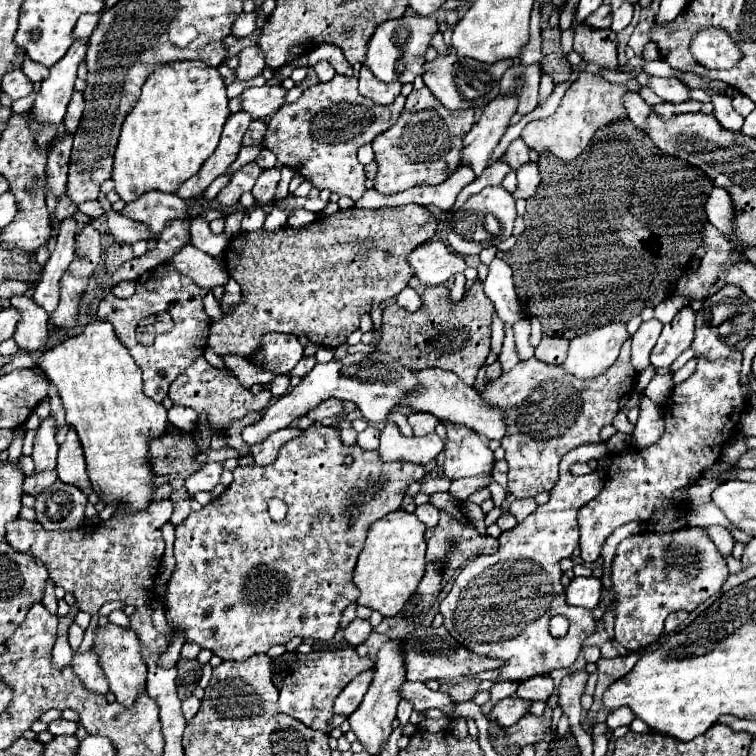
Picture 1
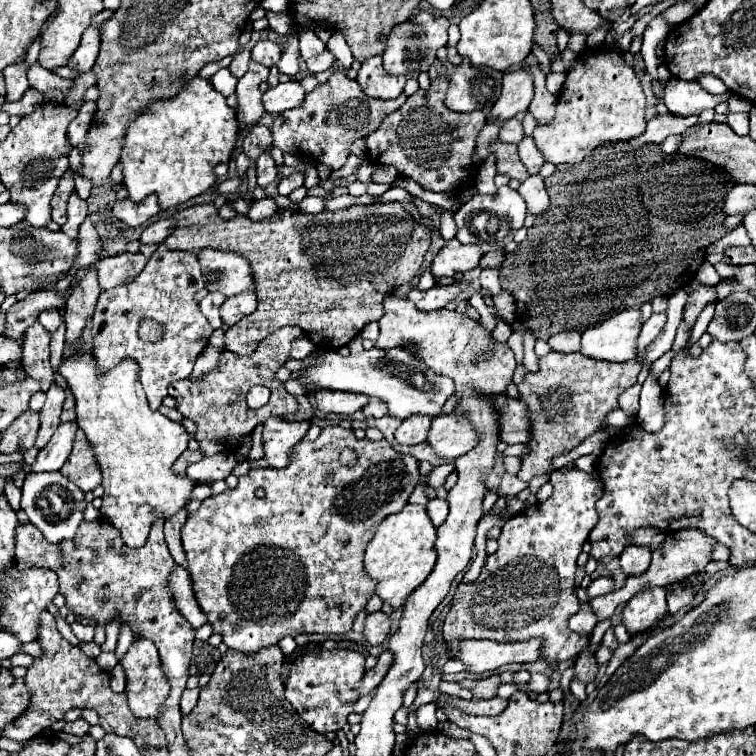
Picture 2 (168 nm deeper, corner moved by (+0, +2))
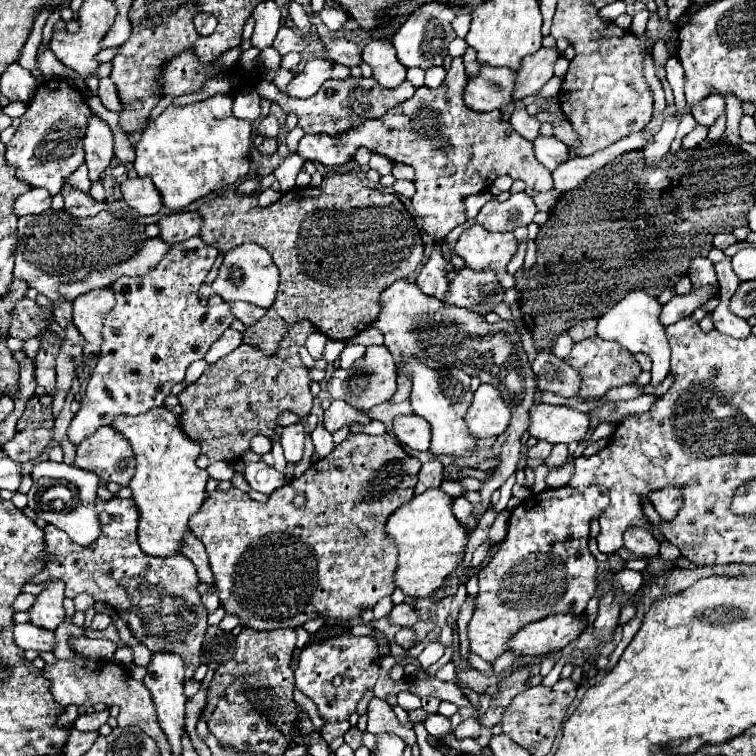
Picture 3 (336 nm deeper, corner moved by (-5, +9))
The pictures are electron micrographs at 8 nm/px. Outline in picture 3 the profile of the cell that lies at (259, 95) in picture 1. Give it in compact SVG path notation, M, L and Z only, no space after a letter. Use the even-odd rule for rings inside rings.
M326 57L308 59L304 71L300 71L290 81L290 85L284 93L290 95L290 97L300 97L300 99L312 97L322 87L322 83L332 77L332 67L334 67L334 63Z

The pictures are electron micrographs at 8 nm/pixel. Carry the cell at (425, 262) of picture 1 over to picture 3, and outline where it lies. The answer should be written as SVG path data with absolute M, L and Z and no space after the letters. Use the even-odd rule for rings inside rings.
M480 225L468 227L458 243L456 253L464 259L470 269L496 269L498 273L506 271L506 265L514 257L518 241L514 233L492 233Z

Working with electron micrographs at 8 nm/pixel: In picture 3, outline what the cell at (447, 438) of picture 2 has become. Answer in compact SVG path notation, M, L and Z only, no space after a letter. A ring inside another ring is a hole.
M482 383L474 393L474 403L466 415L470 431L480 439L494 437L508 427L510 419L510 409L502 401L500 391L488 383Z

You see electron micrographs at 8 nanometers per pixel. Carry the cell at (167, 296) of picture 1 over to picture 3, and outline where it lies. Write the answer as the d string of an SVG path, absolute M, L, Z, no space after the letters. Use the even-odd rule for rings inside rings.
M200 237L172 245L166 257L144 277L120 277L112 291L116 293L116 307L104 319L104 343L100 351L98 365L86 387L86 395L80 401L80 411L74 415L68 427L68 439L78 445L84 437L96 433L104 425L112 425L120 415L140 415L154 407L162 407L170 389L184 379L188 365L196 359L204 359L210 345L222 337L230 323L236 319L232 315L230 303L204 305L198 299L198 289L204 283L208 271L212 269L218 257L218 249L204 243Z

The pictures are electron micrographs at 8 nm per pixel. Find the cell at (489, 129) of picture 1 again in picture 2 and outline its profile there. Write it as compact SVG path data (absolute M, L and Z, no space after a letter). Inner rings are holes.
M525 70L503 76L503 90L491 108L491 118L511 120L517 112L525 112L533 100L533 80Z

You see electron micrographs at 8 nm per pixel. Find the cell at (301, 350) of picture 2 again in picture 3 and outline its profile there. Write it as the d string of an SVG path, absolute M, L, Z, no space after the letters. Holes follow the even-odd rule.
M314 331L314 333L308 337L308 341L306 341L306 349L308 349L308 353L310 353L314 359L322 359L326 341L328 341L328 337L326 337L324 333Z

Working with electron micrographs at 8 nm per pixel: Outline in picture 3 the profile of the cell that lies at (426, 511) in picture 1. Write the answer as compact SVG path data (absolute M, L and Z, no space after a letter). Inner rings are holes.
M464 497L454 499L452 511L454 511L454 515L456 515L458 521L462 521L462 523L466 523L466 525L472 525L472 511L474 511L474 505L468 503Z

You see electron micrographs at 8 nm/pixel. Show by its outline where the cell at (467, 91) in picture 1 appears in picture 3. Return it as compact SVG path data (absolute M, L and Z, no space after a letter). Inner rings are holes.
M482 65L478 77L468 79L464 101L470 109L488 113L512 103L512 91L516 83L516 71L508 67Z

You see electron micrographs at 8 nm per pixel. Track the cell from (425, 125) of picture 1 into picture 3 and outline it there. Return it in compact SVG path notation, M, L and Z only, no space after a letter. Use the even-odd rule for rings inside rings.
M454 57L452 67L438 89L418 87L412 99L396 105L380 119L360 123L344 135L304 135L296 153L306 161L338 167L348 163L356 149L366 147L372 153L388 157L390 161L410 165L416 173L416 195L412 197L414 211L420 215L424 231L440 243L456 225L466 223L464 199L484 191L500 175L522 179L530 197L554 187L552 173L538 163L532 143L520 137L508 121L502 121L500 111L478 113L464 105L466 81L464 61L462 57Z

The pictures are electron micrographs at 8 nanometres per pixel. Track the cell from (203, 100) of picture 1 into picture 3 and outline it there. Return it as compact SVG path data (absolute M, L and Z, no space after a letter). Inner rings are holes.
M214 95L192 105L168 107L144 131L136 147L134 169L140 177L152 177L166 201L166 209L182 211L192 201L246 177L250 171L250 137L252 123L232 117L230 95Z

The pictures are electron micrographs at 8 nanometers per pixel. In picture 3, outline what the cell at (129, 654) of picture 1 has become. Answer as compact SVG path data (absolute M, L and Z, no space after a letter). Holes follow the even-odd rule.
M154 653L152 663L148 665L148 675L144 679L144 685L152 693L156 713L158 713L158 723L172 745L172 753L180 755L180 735L184 735L184 731L186 731L186 711L184 709L186 709L186 701L188 701L188 697L184 695L184 661L182 661L182 657L172 655L172 653Z

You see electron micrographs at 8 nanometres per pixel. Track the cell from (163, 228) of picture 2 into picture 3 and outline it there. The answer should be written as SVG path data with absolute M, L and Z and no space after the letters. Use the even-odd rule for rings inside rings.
M182 211L182 213L166 215L164 219L160 219L158 225L160 225L160 237L166 243L174 245L174 243L180 243L184 239L200 235L202 217L196 211Z

